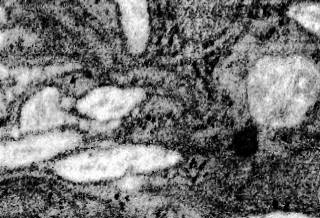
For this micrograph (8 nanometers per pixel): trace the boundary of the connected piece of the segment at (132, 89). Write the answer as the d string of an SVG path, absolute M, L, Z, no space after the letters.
M134 80L130 84L100 84L90 92L80 96L74 104L74 110L86 118L92 118L100 124L120 122L136 112L150 98L148 84L144 80Z

